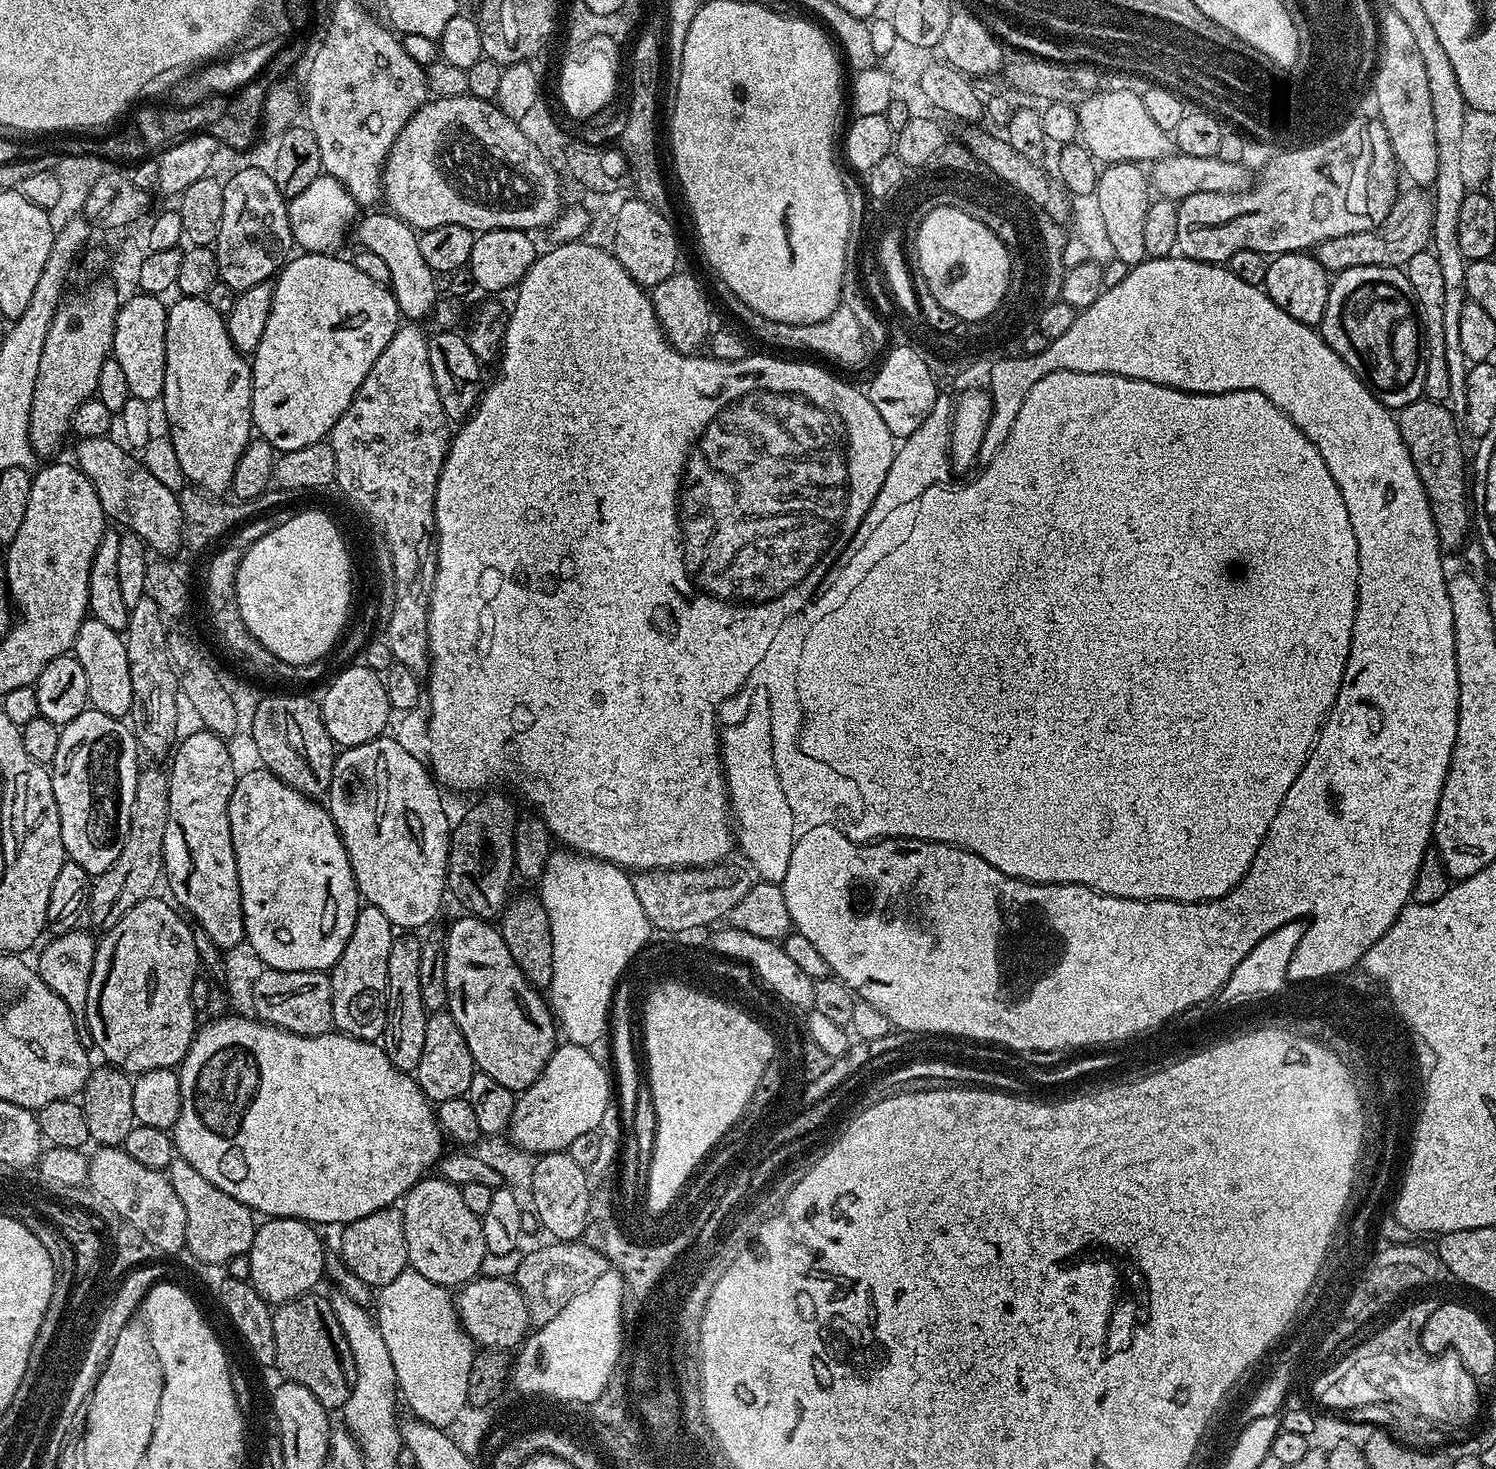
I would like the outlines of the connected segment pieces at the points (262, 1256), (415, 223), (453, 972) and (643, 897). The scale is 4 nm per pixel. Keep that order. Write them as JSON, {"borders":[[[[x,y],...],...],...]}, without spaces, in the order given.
{"borders":[[[[290,1216],[265,1219],[257,1227],[254,1242],[246,1255],[250,1262],[252,1289],[272,1306],[309,1295],[315,1289],[312,1287],[326,1276],[321,1236],[306,1220],[293,1220]]],[[[469,94],[458,97],[439,97],[429,99],[427,104],[423,104],[419,110],[402,126],[402,134],[394,142],[390,154],[384,163],[384,183],[382,185],[382,200],[387,211],[392,215],[402,218],[411,228],[423,230],[433,228],[434,226],[466,226],[470,231],[477,234],[498,230],[499,228],[519,228],[521,230],[533,230],[532,228],[547,229],[548,225],[556,221],[557,216],[562,211],[560,204],[560,184],[561,177],[556,169],[552,167],[549,161],[540,152],[535,142],[529,138],[528,134],[523,133],[519,123],[512,120],[502,109],[496,107],[491,100],[480,100]]],[[[464,914],[461,917],[461,920],[456,920],[449,926],[448,937],[444,936],[442,940],[444,943],[446,990],[448,991],[448,1005],[446,1008],[447,1011],[452,1013],[454,1022],[458,1022],[458,1026],[466,1038],[466,1046],[470,1046],[470,1054],[477,1069],[486,1074],[490,1074],[490,1078],[494,1078],[497,1082],[502,1082],[502,1086],[506,1086],[510,1091],[519,1094],[524,1089],[530,1087],[544,1073],[546,1062],[552,1057],[553,1052],[558,1047],[558,1024],[554,1019],[554,1013],[551,1007],[546,1003],[545,997],[544,1000],[540,997],[543,995],[529,984],[528,979],[522,974],[522,970],[518,970],[514,958],[510,958],[510,950],[506,950],[506,942],[502,938],[499,927],[495,923],[480,919],[479,916]]],[[[731,864],[706,868],[655,868],[653,872],[636,872],[632,876],[634,894],[638,894],[642,910],[646,910],[646,916],[653,929],[660,931],[661,928],[664,932],[692,932],[695,928],[706,927],[707,924],[715,925],[723,921],[730,914],[730,910],[738,906],[738,902],[742,902],[742,898],[752,889],[754,883],[753,873],[747,867],[744,869]]]]}

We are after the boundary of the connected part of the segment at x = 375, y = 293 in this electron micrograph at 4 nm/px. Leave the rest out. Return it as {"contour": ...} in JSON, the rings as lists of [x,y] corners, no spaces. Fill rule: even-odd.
{"contour":[[[323,252],[299,255],[293,255],[275,277],[270,318],[266,318],[262,342],[258,342],[258,350],[250,360],[252,422],[259,439],[270,442],[277,453],[319,444],[331,433],[366,374],[370,374],[370,366],[378,362],[378,354],[386,350],[402,323],[391,287],[362,274],[351,259],[339,260],[339,255]]]}

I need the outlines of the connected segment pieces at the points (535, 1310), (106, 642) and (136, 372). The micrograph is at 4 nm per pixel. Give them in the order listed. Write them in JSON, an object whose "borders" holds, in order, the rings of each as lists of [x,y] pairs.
{"borders":[[[[551,1241],[523,1255],[514,1283],[527,1301],[531,1323],[541,1326],[564,1310],[576,1293],[581,1293],[596,1278],[611,1269],[611,1262],[585,1241]]],[[[85,618],[76,635],[74,655],[82,662],[82,671],[86,674],[89,705],[107,716],[127,717],[132,711],[134,690],[130,687],[130,658],[126,658],[123,635],[110,630],[106,622]]],[[[137,294],[127,298],[120,305],[114,326],[114,342],[111,359],[122,366],[126,382],[130,385],[130,394],[149,402],[159,401],[164,394],[166,382],[166,318],[168,309],[165,301],[158,296]]]]}

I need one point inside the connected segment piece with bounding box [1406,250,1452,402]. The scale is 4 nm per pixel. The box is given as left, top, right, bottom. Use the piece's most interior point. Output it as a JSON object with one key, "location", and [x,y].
{"location":[1426,274]}

